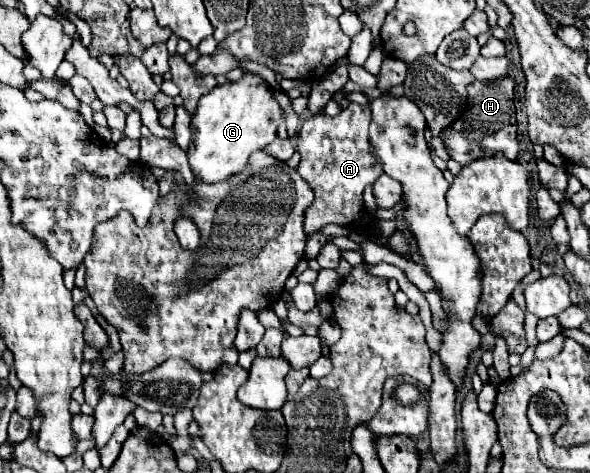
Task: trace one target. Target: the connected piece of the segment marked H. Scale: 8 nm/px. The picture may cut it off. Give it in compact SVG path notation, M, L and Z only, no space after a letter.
M501 78L497 82L473 82L467 86L469 92L469 108L467 112L449 126L441 138L447 144L447 150L453 160L461 166L471 164L481 156L493 156L501 152L509 160L517 160L519 154L519 140L517 140L517 122L515 122L515 82L511 78Z

